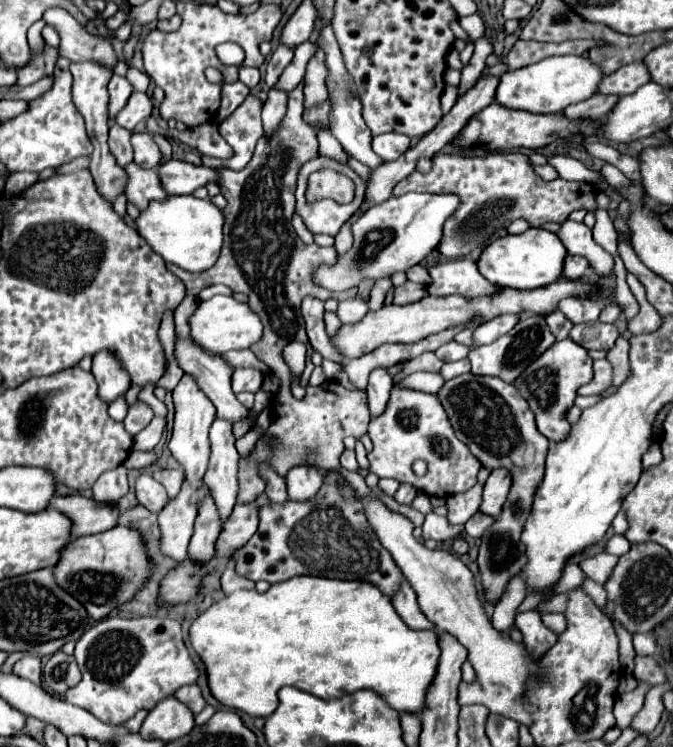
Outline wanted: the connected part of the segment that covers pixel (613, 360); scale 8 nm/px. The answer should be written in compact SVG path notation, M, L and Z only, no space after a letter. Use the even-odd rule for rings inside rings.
M619 337L615 347L607 351L607 361L613 365L613 387L619 387L629 377L629 341Z

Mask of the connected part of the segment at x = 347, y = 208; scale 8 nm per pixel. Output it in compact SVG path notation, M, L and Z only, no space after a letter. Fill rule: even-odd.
M317 153L317 157L315 159L311 159L311 161L305 161L303 165L301 165L301 169L299 169L299 177L297 177L297 191L295 191L295 197L297 197L297 213L303 217L303 223L307 225L307 229L311 231L311 233L327 233L327 235L337 235L339 233L339 229L341 229L341 225L359 209L359 205L361 205L361 201L363 201L363 195L365 195L365 181L349 167L349 165L345 165L345 163L339 163L339 161L335 161L335 159L331 159L331 157L325 157L325 155L321 155L321 153ZM323 167L331 167L331 169L335 169L335 171L341 171L341 173L345 173L347 177L351 177L353 179L353 183L355 183L355 199L351 201L351 203L347 203L347 205L341 205L341 203L337 203L337 201L333 201L333 199L321 199L321 201L315 201L315 203L309 203L307 199L305 199L305 191L307 191L307 179L309 179L309 175L313 173L313 171L317 171L317 169L323 169Z

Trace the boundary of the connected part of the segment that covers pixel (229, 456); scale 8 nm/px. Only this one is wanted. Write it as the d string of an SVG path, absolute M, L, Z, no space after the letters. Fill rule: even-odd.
M215 419L211 425L211 461L205 473L205 485L211 489L225 521L233 511L237 499L237 461L239 453L233 445L233 423L227 419Z

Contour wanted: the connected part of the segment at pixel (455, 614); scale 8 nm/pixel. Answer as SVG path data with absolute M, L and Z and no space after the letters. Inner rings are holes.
M375 495L359 499L381 545L393 555L409 585L415 589L421 611L437 625L437 633L449 631L469 649L469 661L477 673L477 681L459 685L459 705L481 703L491 713L509 715L523 725L531 725L533 713L523 703L523 683L533 675L535 659L527 655L525 645L503 639L501 633L493 629L485 615L483 603L477 597L469 567L445 549L427 549L423 543L419 543L413 535L413 523L407 517L389 511Z

